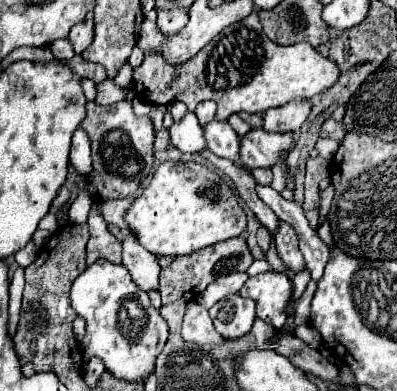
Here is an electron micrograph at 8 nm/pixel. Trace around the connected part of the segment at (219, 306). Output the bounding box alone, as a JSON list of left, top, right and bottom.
[209,294,255,338]

